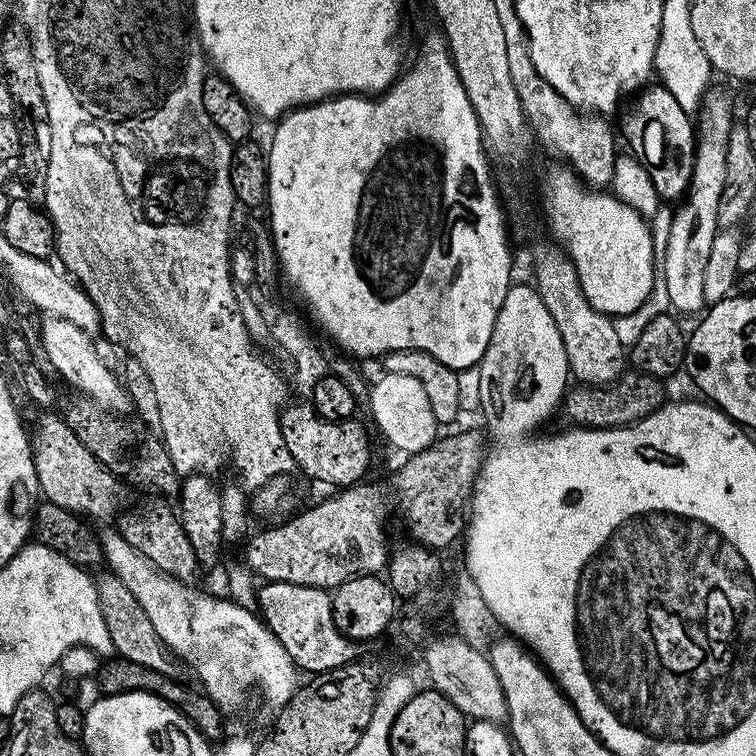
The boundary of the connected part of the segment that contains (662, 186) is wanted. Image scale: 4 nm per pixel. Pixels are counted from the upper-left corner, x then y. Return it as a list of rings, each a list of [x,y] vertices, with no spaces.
[[[659,82],[645,87],[636,98],[636,109],[624,116],[624,136],[632,147],[629,148],[631,155],[644,165],[646,174],[650,174],[650,182],[661,201],[679,201],[688,191],[696,161],[693,119],[682,110],[682,106],[678,106],[674,94],[670,94],[670,90],[666,90]]]

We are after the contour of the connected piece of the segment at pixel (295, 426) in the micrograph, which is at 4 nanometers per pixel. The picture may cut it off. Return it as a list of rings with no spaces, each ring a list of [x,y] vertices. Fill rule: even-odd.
[[[311,403],[290,404],[281,411],[280,425],[286,448],[290,450],[297,469],[324,484],[351,486],[361,483],[372,464],[372,452],[368,449],[368,436],[359,419],[323,420]]]

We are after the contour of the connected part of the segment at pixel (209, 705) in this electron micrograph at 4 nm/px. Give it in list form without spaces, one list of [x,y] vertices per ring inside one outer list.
[[[121,656],[105,659],[100,665],[99,672],[94,677],[94,683],[101,688],[99,691],[106,696],[117,696],[118,694],[126,694],[127,692],[152,692],[154,695],[160,696],[167,704],[173,704],[195,728],[200,730],[200,733],[209,742],[219,741],[225,735],[225,713],[222,711],[220,705],[215,704],[207,692],[201,690],[199,687],[196,687],[197,689],[187,688],[186,685],[179,684],[178,681],[179,679],[163,676],[158,670],[150,670],[150,666],[138,666],[138,662],[130,662]]]

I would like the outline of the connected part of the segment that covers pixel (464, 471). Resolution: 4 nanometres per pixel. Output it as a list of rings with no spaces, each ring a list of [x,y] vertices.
[[[456,432],[453,436],[441,435],[429,448],[421,452],[411,453],[408,460],[392,476],[392,488],[400,492],[400,512],[404,515],[404,524],[413,541],[425,548],[441,550],[461,539],[466,528],[466,509],[470,503],[472,489],[476,486],[476,475],[480,469],[480,461],[486,451],[486,436],[480,432]]]

